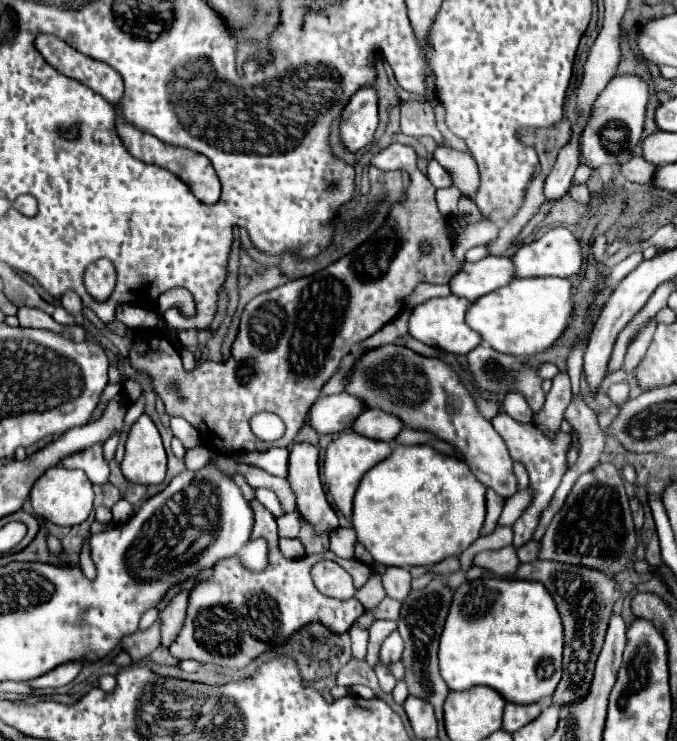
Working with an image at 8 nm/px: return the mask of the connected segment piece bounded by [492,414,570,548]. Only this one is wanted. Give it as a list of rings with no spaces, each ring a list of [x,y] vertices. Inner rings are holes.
[[[508,414],[494,416],[492,418],[492,426],[504,438],[512,460],[522,462],[526,466],[526,470],[530,474],[530,486],[534,488],[534,500],[532,500],[530,508],[512,526],[512,530],[514,530],[514,546],[520,548],[522,544],[532,540],[532,534],[534,534],[534,528],[538,524],[540,512],[548,506],[552,494],[556,492],[556,488],[558,488],[558,484],[560,484],[560,480],[562,480],[564,472],[566,472],[566,450],[568,450],[568,444],[570,444],[570,436],[560,432],[556,436],[556,440],[548,440],[534,424],[520,424],[520,422],[512,420]]]

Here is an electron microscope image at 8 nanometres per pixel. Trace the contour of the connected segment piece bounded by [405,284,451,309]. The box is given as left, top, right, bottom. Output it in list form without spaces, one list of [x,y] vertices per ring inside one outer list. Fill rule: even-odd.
[[[420,284],[405,298],[406,305],[413,309],[416,304],[422,304],[424,300],[432,297],[443,297],[451,294],[448,285]]]

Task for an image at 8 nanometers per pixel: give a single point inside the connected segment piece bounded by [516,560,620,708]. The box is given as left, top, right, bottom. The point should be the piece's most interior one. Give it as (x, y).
(585, 597)

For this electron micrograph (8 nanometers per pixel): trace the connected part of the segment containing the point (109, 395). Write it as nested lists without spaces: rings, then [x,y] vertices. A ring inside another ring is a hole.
[[[108,384],[108,386],[104,388],[104,392],[102,392],[102,396],[100,396],[100,404],[96,406],[96,412],[92,412],[92,420],[98,420],[98,418],[102,416],[106,404],[108,404],[112,398],[116,398],[116,396],[120,394],[120,390],[122,390],[122,386],[118,386],[118,384],[116,384],[116,386]]]

